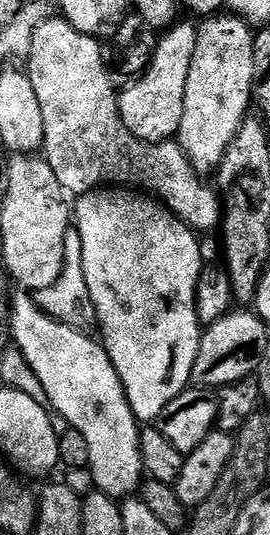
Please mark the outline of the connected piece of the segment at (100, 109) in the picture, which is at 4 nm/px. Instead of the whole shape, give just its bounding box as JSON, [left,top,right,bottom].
[26,18,222,234]

